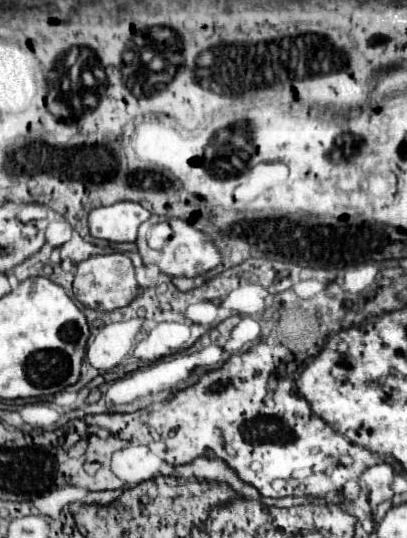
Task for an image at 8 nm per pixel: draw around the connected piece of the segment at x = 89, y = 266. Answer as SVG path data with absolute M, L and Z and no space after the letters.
M123 253L89 257L89 261L83 261L83 263L77 265L73 291L75 291L77 301L81 301L89 309L111 311L111 309L117 309L117 307L125 307L139 293L131 259Z

